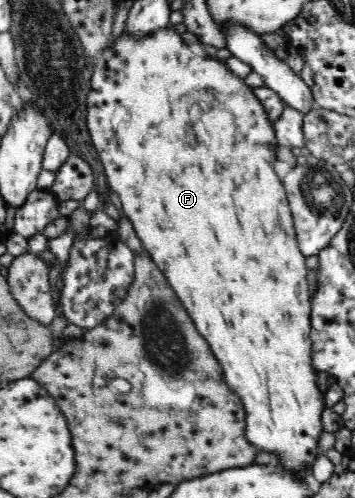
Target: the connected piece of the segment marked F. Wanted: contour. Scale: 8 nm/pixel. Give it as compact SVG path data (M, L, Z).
M172 25L167 27L162 27L158 31L152 31L150 35L144 35L144 37L132 37L129 33L124 32L115 40L114 44L111 47L106 47L106 49L100 52L100 55L94 61L93 64L93 74L91 78L90 92L88 92L87 97L87 107L86 107L86 125L88 132L90 132L90 137L92 138L92 144L94 148L98 151L100 156L100 161L105 169L105 174L109 183L109 187L117 194L122 202L122 210L124 210L124 216L132 223L136 235L139 237L144 251L152 258L152 261L161 269L163 274L166 276L170 287L173 289L177 298L180 300L180 303L184 306L184 309L190 314L196 329L202 334L202 337L208 341L210 345L210 350L212 354L216 356L219 366L222 368L223 378L226 382L226 385L242 400L244 411L245 411L245 430L243 431L243 437L246 438L246 441L250 445L253 445L259 452L270 453L274 455L275 459L272 459L272 463L278 463L287 471L290 471L293 474L293 477L307 477L310 480L313 480L312 474L309 475L314 467L314 461L318 457L320 451L320 445L318 445L318 439L320 439L320 433L324 433L324 425L322 424L322 413L326 411L326 404L324 404L324 393L318 388L318 383L316 378L318 377L318 371L314 369L312 361L313 346L312 340L310 340L310 309L312 309L312 297L308 292L308 270L309 267L306 263L306 256L300 251L300 248L297 244L297 237L295 234L294 220L292 218L292 213L290 212L290 207L287 201L287 193L283 182L278 180L276 172L274 172L274 163L277 159L276 154L274 154L277 148L277 138L275 135L275 123L268 119L268 114L266 110L258 101L258 98L254 96L254 91L247 87L243 79L236 77L234 73L230 72L226 68L225 60L220 60L217 57L208 57L203 54L195 54L192 52L192 49L189 48L188 43L184 42L180 37L180 33L175 32L172 29Z

